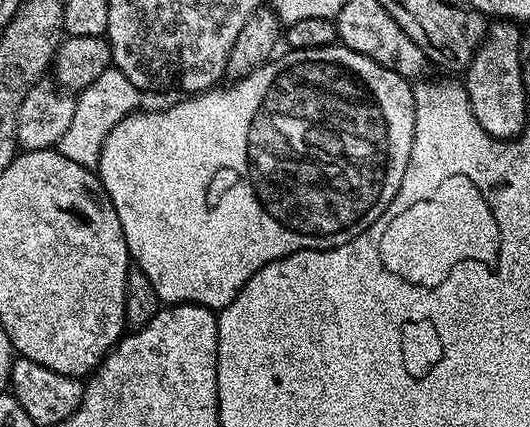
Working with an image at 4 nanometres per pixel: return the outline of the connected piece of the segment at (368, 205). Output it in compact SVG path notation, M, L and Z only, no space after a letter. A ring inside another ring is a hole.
M343 46L315 48L314 50L288 50L263 64L258 70L241 80L229 83L229 88L217 86L206 92L180 98L177 104L161 112L137 110L122 118L106 138L100 151L98 175L108 200L122 222L131 263L150 278L150 283L165 305L201 304L203 308L224 308L246 286L246 282L262 266L286 258L298 250L323 250L337 248L362 234L384 213L386 206L402 186L406 162L410 162L410 146L414 142L413 85L405 77L378 66L370 58Z

